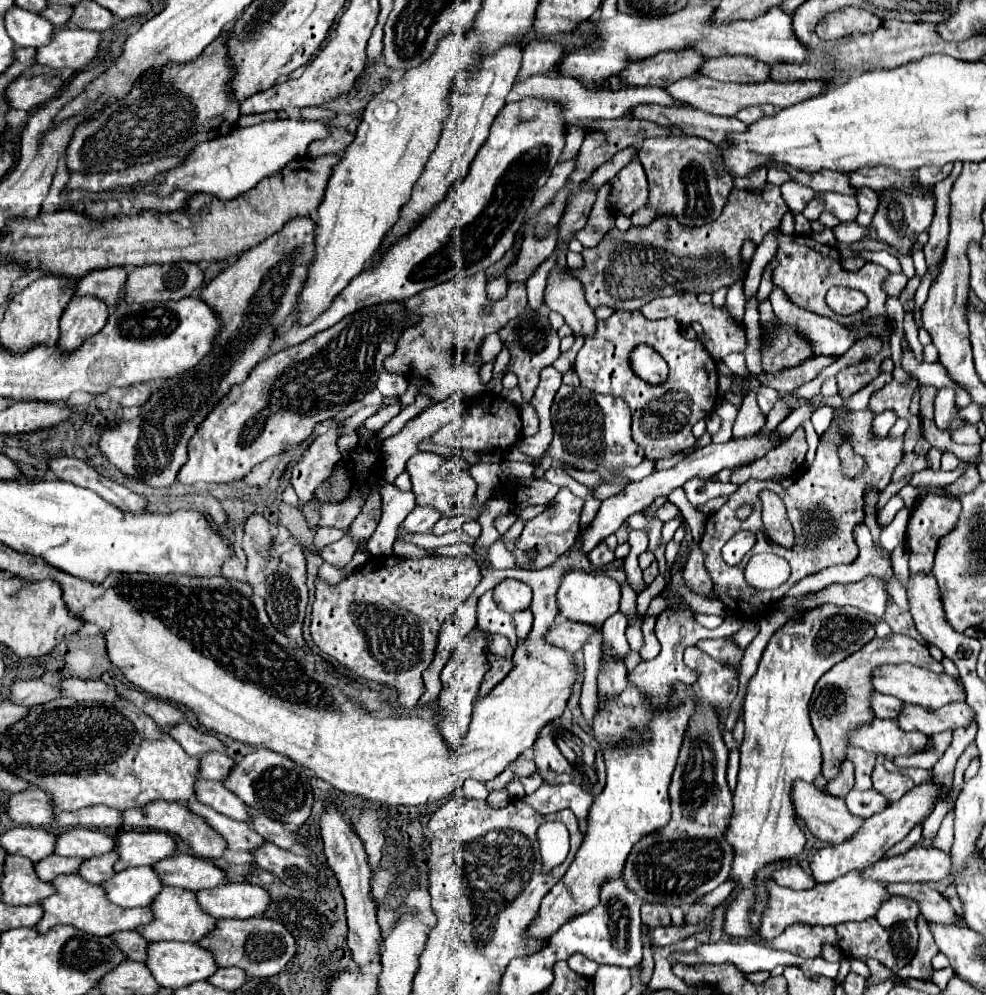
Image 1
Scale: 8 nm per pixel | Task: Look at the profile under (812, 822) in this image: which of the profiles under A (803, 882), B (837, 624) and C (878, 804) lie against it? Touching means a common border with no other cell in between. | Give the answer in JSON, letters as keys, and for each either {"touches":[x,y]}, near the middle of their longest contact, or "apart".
{"A":"apart","B":{"touches":[791,797]},"C":{"touches":[850,811]}}

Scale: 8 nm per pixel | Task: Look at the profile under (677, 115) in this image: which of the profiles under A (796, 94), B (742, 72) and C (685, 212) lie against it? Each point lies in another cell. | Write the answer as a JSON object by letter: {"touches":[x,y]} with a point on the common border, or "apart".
{"A":{"touches":[706,111]},"B":"apart","C":{"touches":[702,137]}}

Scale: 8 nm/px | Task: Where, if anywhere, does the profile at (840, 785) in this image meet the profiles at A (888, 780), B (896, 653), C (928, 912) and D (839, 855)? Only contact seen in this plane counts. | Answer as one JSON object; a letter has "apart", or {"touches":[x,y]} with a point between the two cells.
{"A":"apart","B":{"touches":[838,771]},"C":"apart","D":"apart"}

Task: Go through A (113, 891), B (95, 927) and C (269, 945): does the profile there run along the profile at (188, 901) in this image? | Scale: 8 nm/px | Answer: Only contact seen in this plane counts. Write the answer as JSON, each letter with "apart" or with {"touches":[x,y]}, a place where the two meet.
{"A":{"touches":[157,895]},"B":{"touches":[148,923]},"C":{"touches":[209,932]}}

